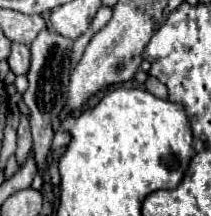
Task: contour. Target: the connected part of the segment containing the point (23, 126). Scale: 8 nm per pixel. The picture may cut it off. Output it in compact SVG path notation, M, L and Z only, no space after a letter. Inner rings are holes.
M22 115L20 117L20 127L18 127L18 149L16 149L16 159L18 163L22 163L28 155L28 151L32 149L32 135L30 135L30 123L28 117Z

